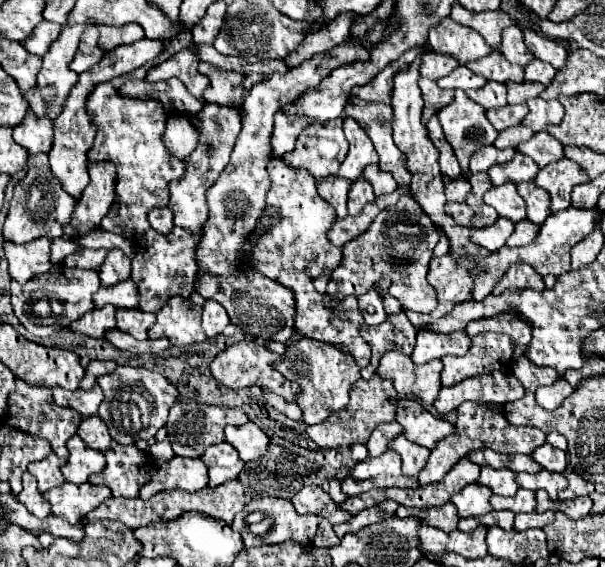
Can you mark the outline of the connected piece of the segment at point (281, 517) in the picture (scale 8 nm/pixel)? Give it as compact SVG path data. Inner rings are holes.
M262 498L252 504L246 504L242 514L238 514L232 522L232 528L242 534L246 548L260 546L260 544L280 544L286 540L294 540L306 546L306 544L312 544L316 526L318 526L318 518L314 514L302 516L294 510L290 500L282 500L282 498ZM256 510L264 512L272 520L272 526L266 532L266 536L256 536L246 526L246 516Z

